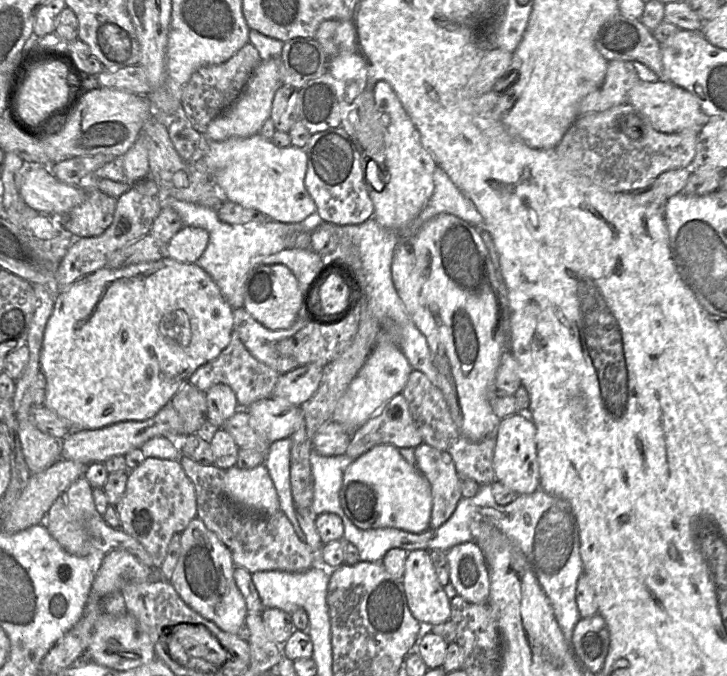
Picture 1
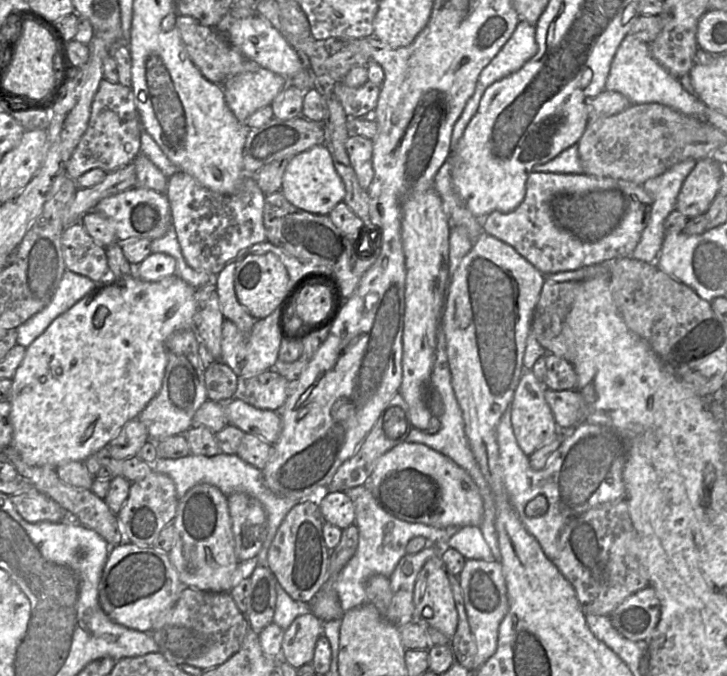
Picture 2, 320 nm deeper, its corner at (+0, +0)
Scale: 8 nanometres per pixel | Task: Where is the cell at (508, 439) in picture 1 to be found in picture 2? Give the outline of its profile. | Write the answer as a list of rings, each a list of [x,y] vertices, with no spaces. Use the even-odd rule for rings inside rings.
[[[531,369],[522,374],[516,387],[511,406],[511,424],[520,449],[527,456],[532,455],[538,448],[548,443],[558,433],[552,411],[545,400],[547,388],[532,373]]]

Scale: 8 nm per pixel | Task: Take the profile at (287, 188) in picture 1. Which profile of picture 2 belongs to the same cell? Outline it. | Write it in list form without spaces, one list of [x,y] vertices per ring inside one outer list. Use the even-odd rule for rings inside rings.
[[[325,145],[315,146],[291,158],[283,176],[281,192],[297,208],[320,215],[329,215],[339,203],[344,202],[346,195],[345,185]]]

